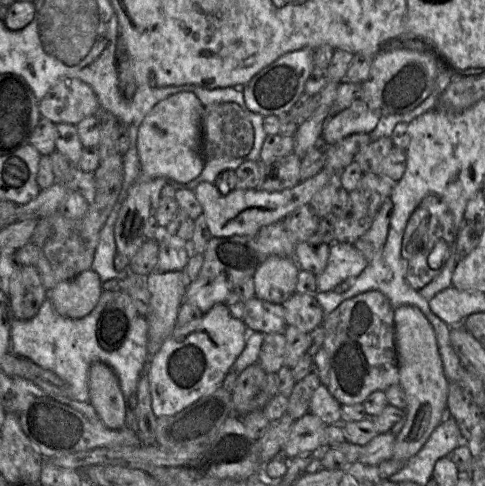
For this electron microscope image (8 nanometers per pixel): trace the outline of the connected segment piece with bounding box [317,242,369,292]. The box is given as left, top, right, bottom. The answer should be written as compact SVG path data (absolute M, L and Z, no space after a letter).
M333 242L326 268L317 276L317 291L334 291L347 278L357 278L368 264L353 244Z

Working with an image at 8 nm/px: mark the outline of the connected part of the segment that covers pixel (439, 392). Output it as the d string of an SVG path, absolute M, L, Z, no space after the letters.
M411 305L396 308L394 325L399 385L405 392L408 404L405 410L406 423L396 436L392 459L407 461L419 452L436 427L450 418L447 410L450 380L443 369L435 332L419 308Z

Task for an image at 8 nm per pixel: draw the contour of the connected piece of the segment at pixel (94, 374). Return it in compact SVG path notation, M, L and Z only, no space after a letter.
M103 362L91 364L88 372L89 403L104 425L120 429L125 422L125 402L114 370Z

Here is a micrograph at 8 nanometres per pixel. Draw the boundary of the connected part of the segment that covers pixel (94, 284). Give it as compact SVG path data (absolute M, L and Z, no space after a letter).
M91 268L47 291L47 298L61 316L80 319L89 314L102 294L102 282Z

